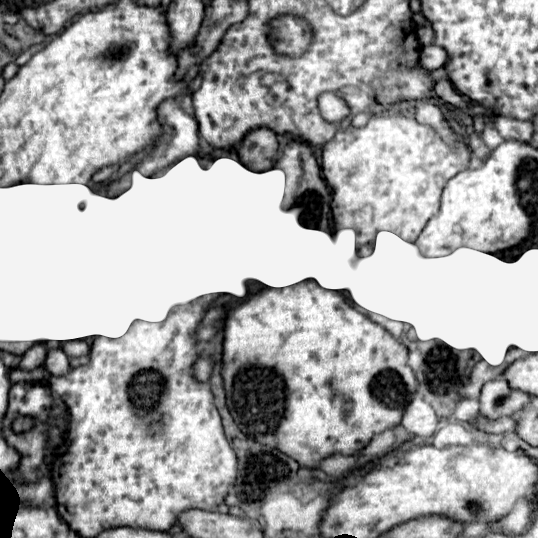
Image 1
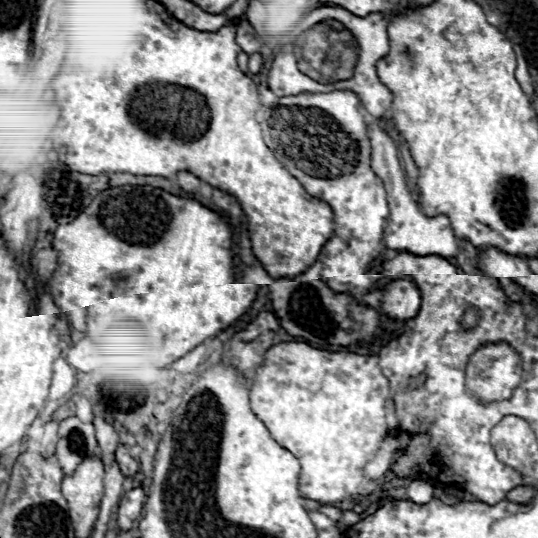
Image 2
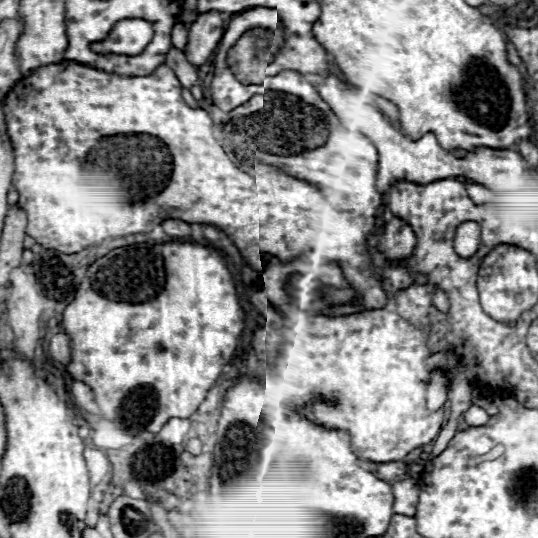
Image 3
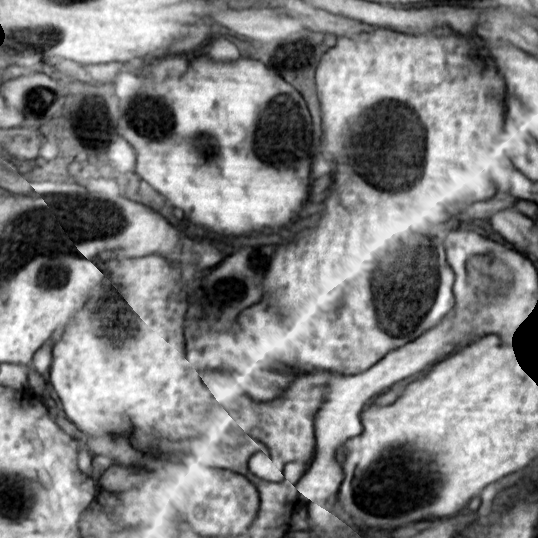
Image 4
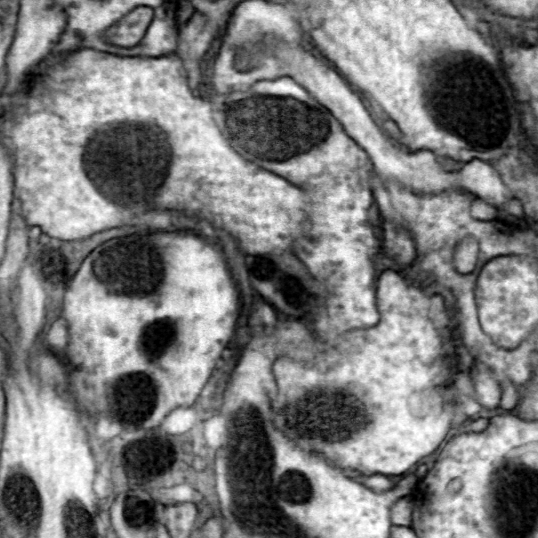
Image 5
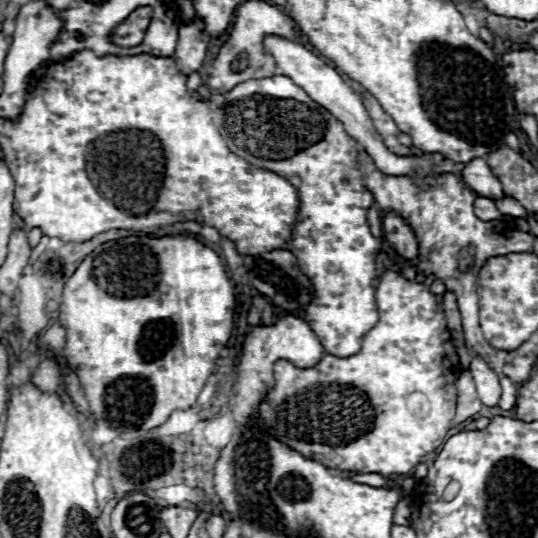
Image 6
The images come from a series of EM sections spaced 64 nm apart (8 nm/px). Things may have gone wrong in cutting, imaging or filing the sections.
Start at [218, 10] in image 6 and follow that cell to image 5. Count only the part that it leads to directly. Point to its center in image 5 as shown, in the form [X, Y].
[218, 11]

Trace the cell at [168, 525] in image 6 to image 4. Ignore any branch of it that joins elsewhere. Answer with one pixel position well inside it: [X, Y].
[26, 147]

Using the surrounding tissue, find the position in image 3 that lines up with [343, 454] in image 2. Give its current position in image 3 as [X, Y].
[392, 409]

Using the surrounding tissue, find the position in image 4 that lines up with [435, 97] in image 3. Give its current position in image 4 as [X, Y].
[396, 441]

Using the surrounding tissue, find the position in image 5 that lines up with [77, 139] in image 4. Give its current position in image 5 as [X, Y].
[169, 465]

